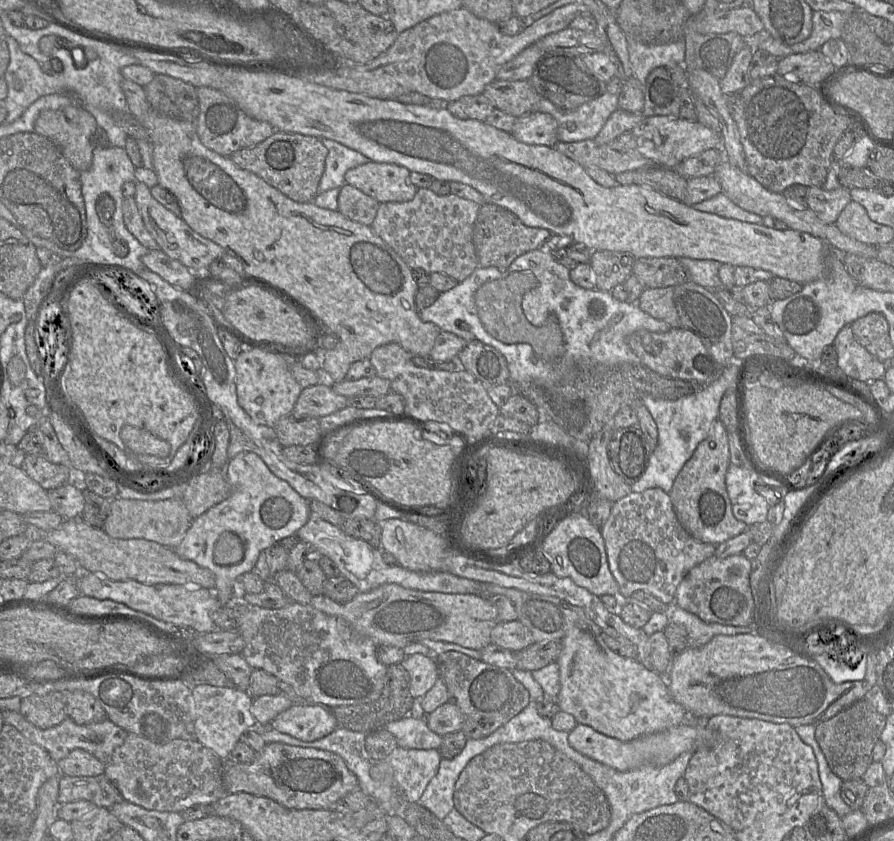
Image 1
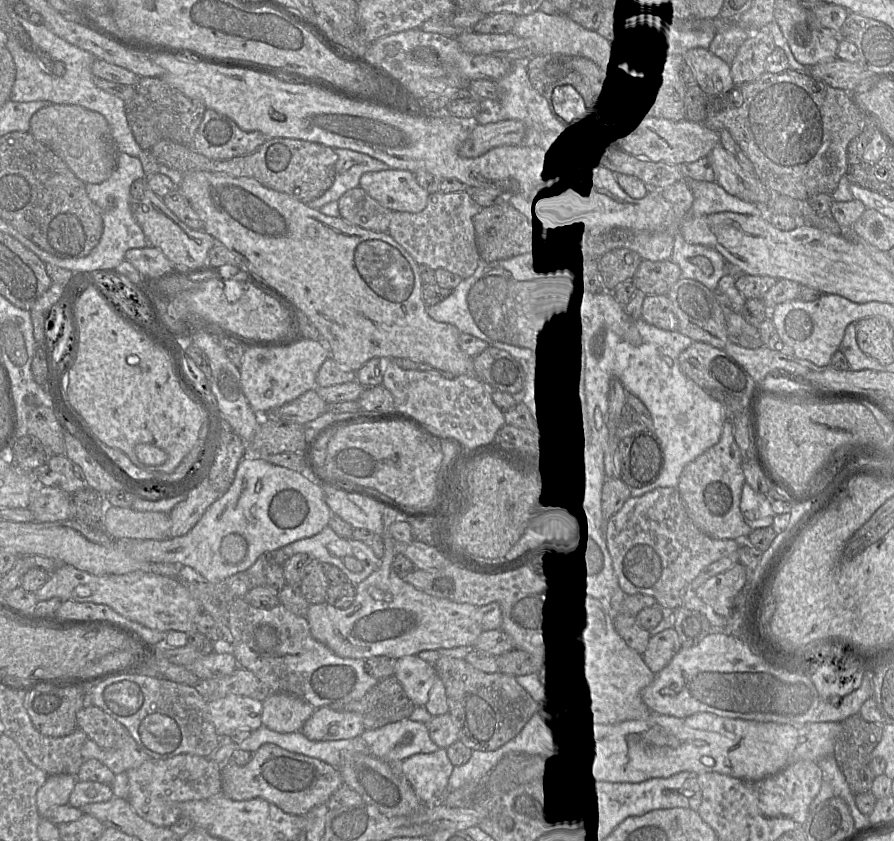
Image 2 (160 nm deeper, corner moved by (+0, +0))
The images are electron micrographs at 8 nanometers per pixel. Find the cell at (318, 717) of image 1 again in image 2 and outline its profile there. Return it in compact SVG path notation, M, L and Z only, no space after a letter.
M327 706L316 708L301 732L309 740L341 740L361 736L365 731L362 716L357 712L337 711Z

